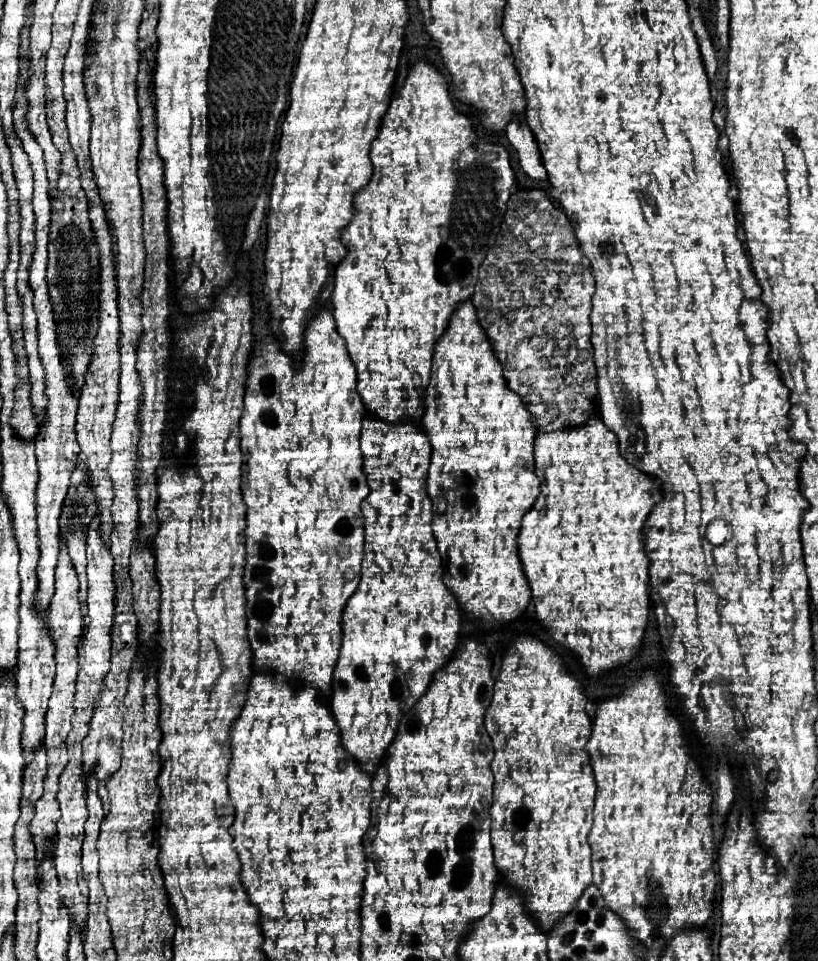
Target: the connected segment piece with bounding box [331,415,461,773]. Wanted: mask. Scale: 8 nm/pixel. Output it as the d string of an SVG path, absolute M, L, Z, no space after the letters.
M365 415L361 429L361 451L365 459L363 471L371 489L361 503L365 525L365 559L361 563L359 587L349 597L341 619L343 641L333 671L331 711L341 729L343 747L367 773L373 773L377 769L377 761L389 747L389 741L393 741L401 713L411 709L413 701L425 693L433 673L453 655L459 641L461 611L455 595L443 583L443 561L437 553L437 541L431 531L433 501L425 489L431 459L429 437L417 423L389 423L373 415Z

